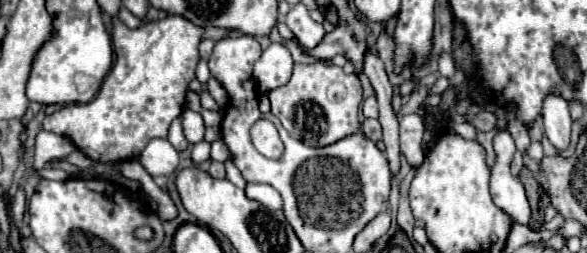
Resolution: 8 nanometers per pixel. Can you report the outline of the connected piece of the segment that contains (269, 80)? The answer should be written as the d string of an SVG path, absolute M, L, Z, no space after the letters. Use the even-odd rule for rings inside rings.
M271 43L261 59L255 63L253 77L257 79L259 91L271 91L289 81L293 71L293 59L283 43Z

